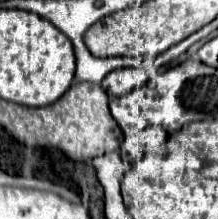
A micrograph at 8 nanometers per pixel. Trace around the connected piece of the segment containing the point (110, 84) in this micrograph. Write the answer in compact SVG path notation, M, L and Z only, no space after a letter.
M120 68L110 72L104 80L102 80L102 88L110 94L110 96L124 96L130 90L142 86L148 80L146 72L138 70L138 68Z

